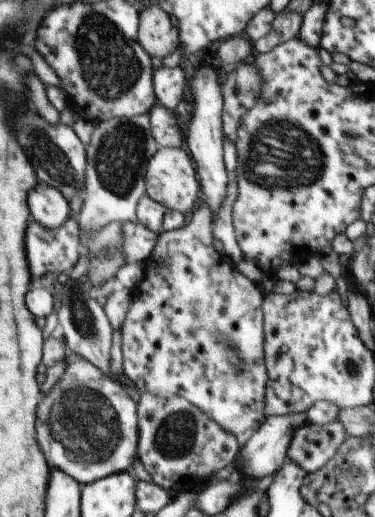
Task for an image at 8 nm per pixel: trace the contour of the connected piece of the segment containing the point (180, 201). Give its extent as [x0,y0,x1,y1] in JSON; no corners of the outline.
[145,147,200,216]

